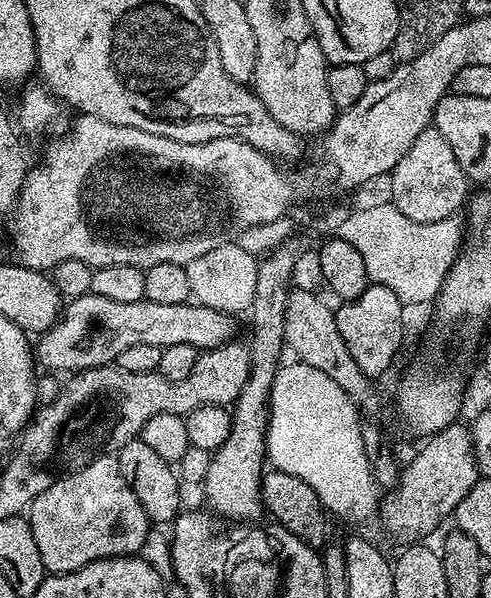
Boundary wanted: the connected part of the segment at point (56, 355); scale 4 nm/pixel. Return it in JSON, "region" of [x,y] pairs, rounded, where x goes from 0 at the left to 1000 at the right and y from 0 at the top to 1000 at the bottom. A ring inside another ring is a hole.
{"region":[[[181,490],[141,500],[108,548],[73,572],[73,605],[102,622],[157,622],[238,607],[244,589],[275,575],[391,575],[409,589],[456,579],[479,564],[479,527],[401,508],[310,508],[295,502],[251,508]]]}

